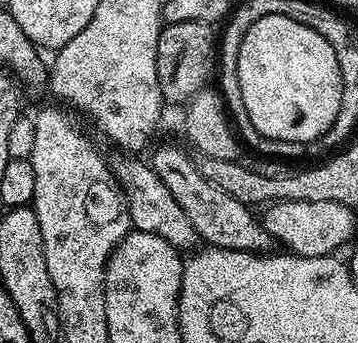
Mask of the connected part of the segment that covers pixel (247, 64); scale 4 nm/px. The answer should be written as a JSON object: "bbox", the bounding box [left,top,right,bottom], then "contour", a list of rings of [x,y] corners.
{"bbox":[237,16,341,144],"contour":[[[290,16],[259,18],[243,34],[237,77],[247,118],[267,138],[309,144],[331,130],[339,114],[341,71],[331,42]]]}

